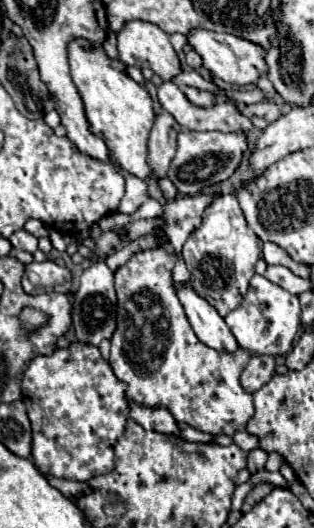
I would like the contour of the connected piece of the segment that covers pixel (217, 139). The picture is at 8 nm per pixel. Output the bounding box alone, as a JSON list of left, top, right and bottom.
[168,131,248,195]

